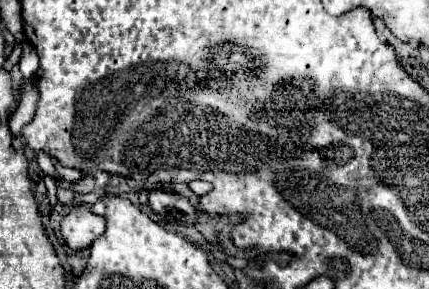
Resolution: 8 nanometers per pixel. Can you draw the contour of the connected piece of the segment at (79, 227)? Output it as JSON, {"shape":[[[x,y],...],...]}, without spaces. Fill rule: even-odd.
{"shape":[[[75,207],[61,221],[61,233],[65,243],[73,249],[89,247],[105,231],[105,219],[91,213],[87,207]]]}

